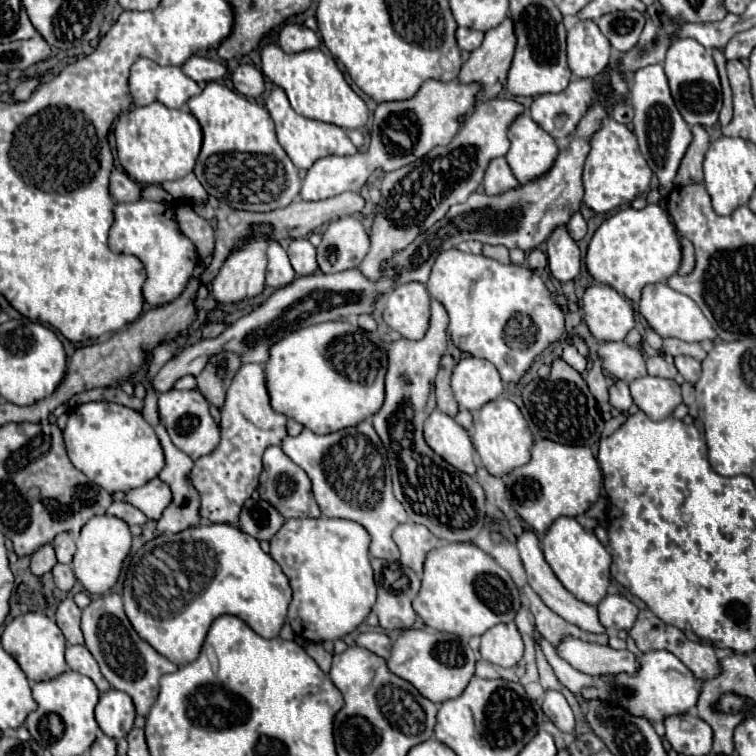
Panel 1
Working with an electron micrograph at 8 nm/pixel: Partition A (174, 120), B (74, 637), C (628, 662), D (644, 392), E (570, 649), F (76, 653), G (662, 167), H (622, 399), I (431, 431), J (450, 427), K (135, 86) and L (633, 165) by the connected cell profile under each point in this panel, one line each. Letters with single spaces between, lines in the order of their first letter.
A
B
C E
D
F
G
H
I J
K
L

